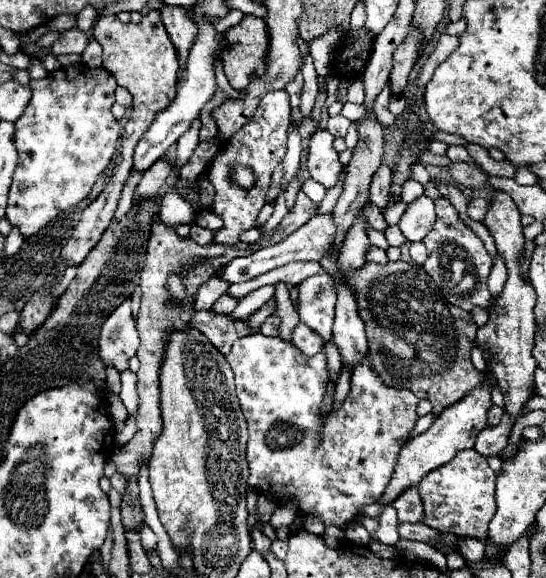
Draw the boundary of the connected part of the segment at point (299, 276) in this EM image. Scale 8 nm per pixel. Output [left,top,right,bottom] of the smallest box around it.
[229,261,325,299]

